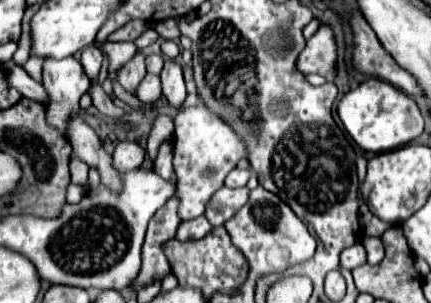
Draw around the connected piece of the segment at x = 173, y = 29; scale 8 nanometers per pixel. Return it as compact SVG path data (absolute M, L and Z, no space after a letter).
M163 20L163 22L157 22L157 24L155 24L155 30L157 30L159 36L165 38L165 40L179 38L179 30L177 30L177 22L175 22L175 20Z

